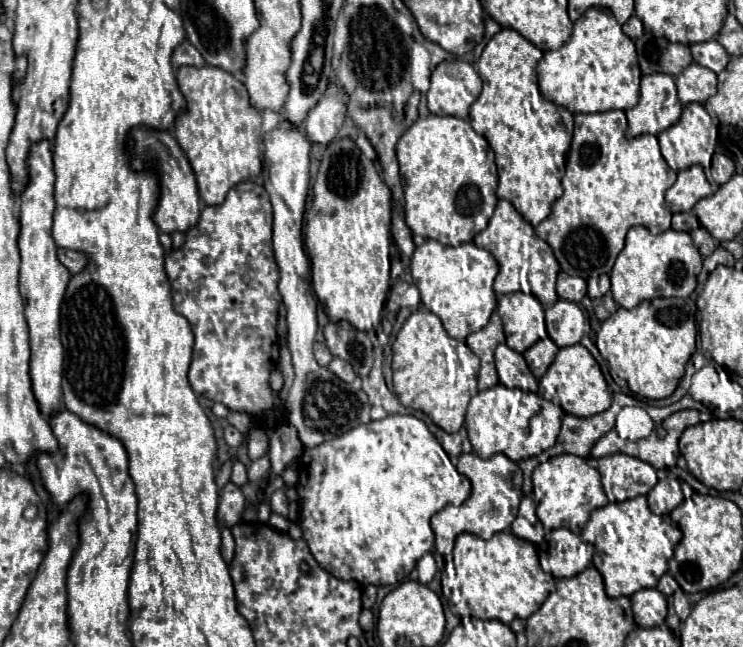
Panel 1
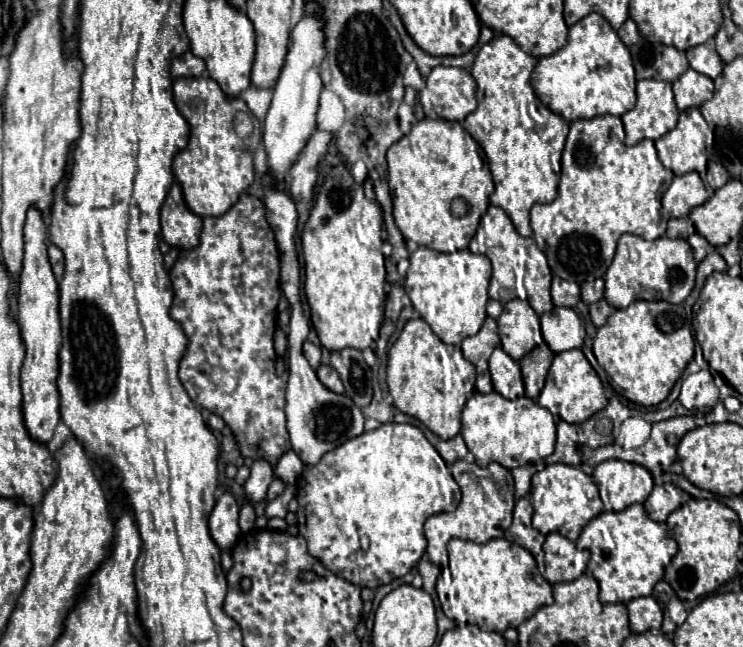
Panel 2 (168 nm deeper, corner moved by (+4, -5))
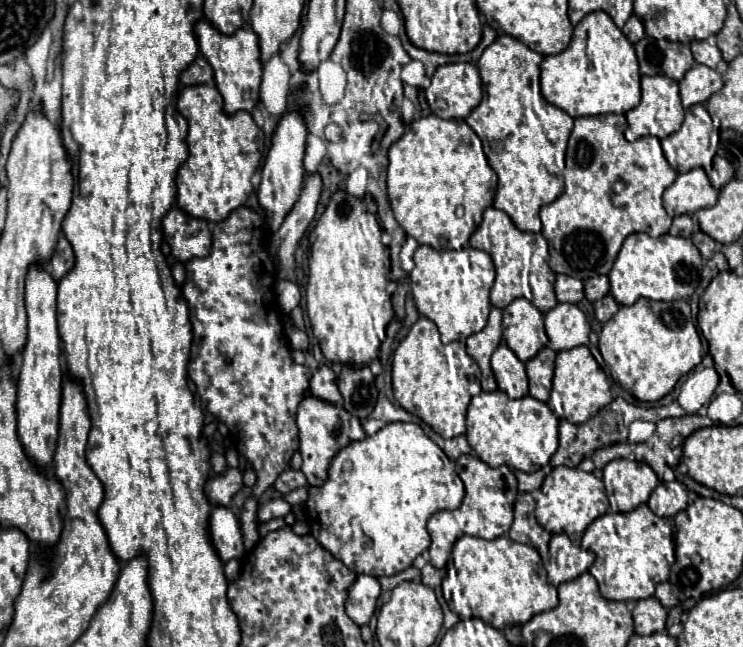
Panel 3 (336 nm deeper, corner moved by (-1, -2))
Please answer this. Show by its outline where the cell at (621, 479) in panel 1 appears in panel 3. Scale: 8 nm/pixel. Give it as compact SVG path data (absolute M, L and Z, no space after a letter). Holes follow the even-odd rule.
M624 458L608 462L602 474L612 512L630 512L646 504L654 486L660 482L648 464Z

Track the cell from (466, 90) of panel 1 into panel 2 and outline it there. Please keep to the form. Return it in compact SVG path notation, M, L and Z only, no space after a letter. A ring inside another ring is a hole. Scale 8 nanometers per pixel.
M439 65L427 77L427 85L419 93L419 99L429 119L463 123L477 107L475 89L475 79L467 69Z

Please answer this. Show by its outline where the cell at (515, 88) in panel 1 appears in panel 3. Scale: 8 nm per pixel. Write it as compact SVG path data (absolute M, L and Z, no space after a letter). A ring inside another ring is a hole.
M500 34L498 40L492 46L488 46L478 60L484 98L466 118L466 124L482 140L490 166L498 174L498 190L494 198L494 208L504 210L522 232L540 232L538 210L544 204L554 202L564 190L565 155L570 132L572 132L572 122L574 122L564 110L544 100L540 92L540 62L542 62L542 56L538 52L514 40L514 36L510 34Z

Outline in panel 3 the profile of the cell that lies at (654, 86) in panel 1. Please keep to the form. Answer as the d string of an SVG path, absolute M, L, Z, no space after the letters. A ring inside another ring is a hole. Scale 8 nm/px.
M644 76L642 78L642 100L636 108L632 108L628 114L628 128L636 138L642 136L656 136L656 138L666 138L672 132L676 132L682 122L684 122L684 108L680 104L680 94L678 94L678 82L666 76Z

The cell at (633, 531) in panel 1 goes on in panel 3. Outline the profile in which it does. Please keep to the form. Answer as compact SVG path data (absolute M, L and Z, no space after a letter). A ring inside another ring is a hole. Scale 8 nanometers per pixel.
M646 504L634 508L632 512L608 512L600 516L584 532L582 548L592 550L596 556L589 572L596 578L599 591L606 600L642 600L654 596L656 584L668 580L670 566L674 564L674 550L676 550L672 526L664 518L656 516Z

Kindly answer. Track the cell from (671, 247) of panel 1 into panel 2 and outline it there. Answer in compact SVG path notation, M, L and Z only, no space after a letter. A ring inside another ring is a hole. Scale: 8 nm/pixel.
M623 235L617 243L615 259L605 273L605 301L615 309L625 309L639 299L683 303L695 285L695 269L693 249L685 239L659 237L647 241L639 235Z

